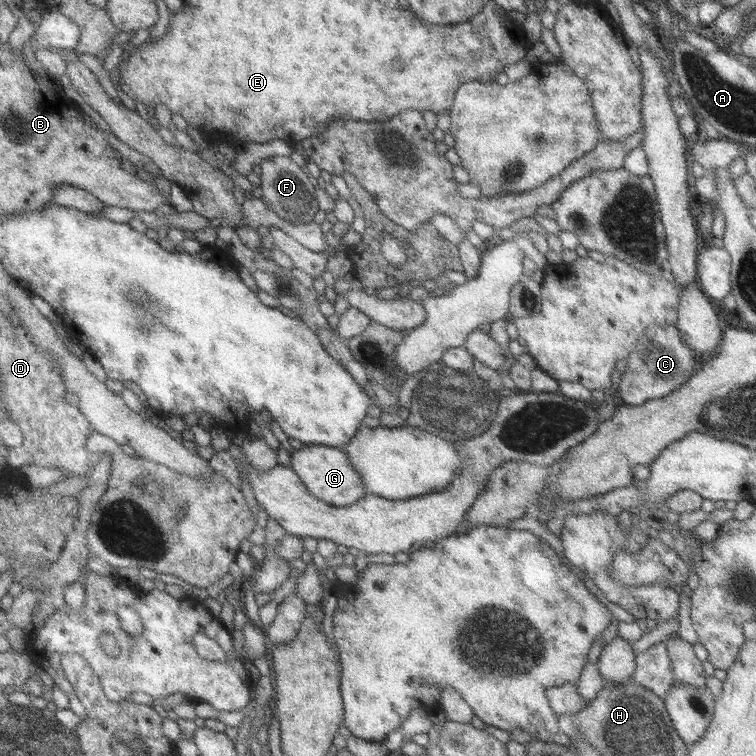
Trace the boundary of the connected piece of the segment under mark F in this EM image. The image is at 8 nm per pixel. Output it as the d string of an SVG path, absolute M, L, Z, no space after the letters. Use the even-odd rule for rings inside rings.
M272 156L263 160L260 167L261 199L268 209L287 222L311 222L318 205L315 204L316 196L313 196L313 186L307 182L307 176L305 172L301 172L301 166L297 166L297 163L293 162L289 156Z

